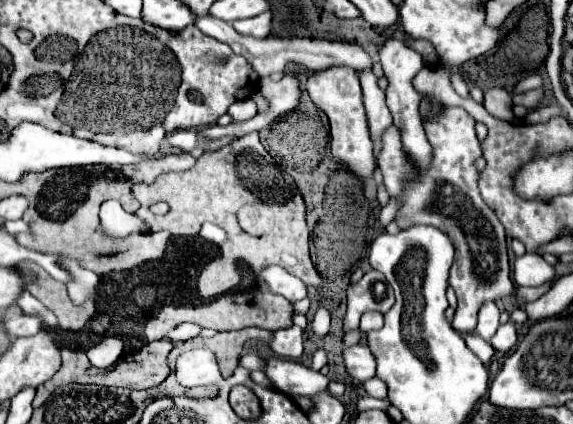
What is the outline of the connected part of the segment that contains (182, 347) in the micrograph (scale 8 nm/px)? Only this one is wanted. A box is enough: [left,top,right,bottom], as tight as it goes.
[167,328,269,368]

